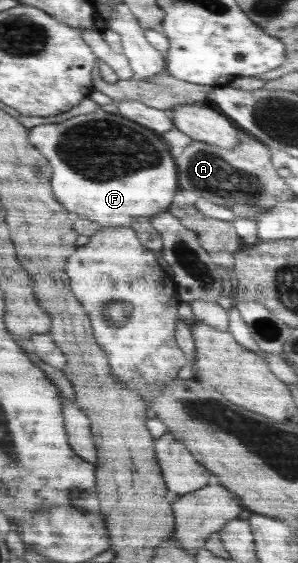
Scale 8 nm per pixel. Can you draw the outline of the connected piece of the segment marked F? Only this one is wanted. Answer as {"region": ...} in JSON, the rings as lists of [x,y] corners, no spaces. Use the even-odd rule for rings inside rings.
{"region":[[[102,109],[94,113],[87,113],[84,115],[77,115],[63,121],[62,123],[47,123],[46,125],[39,125],[29,130],[27,135],[28,141],[47,159],[52,168],[51,188],[55,198],[64,205],[68,211],[78,213],[80,217],[92,219],[92,221],[100,223],[102,227],[130,227],[134,219],[144,217],[151,221],[157,213],[167,210],[171,201],[174,199],[179,187],[178,170],[175,162],[175,152],[171,150],[170,145],[162,139],[162,136],[154,130],[144,127],[127,117],[120,114],[104,112]]]}

